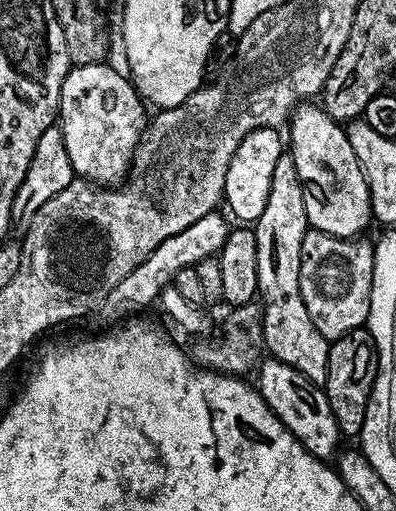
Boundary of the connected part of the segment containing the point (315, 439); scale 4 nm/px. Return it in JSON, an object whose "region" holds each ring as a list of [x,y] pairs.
{"region":[[[264,358],[258,364],[257,390],[263,400],[273,409],[273,413],[287,426],[289,433],[309,449],[318,459],[327,461],[340,450],[341,432],[337,421],[333,417],[333,409],[329,409],[327,392],[322,386],[311,383],[304,375],[297,373],[289,365],[285,365],[280,359]]]}

